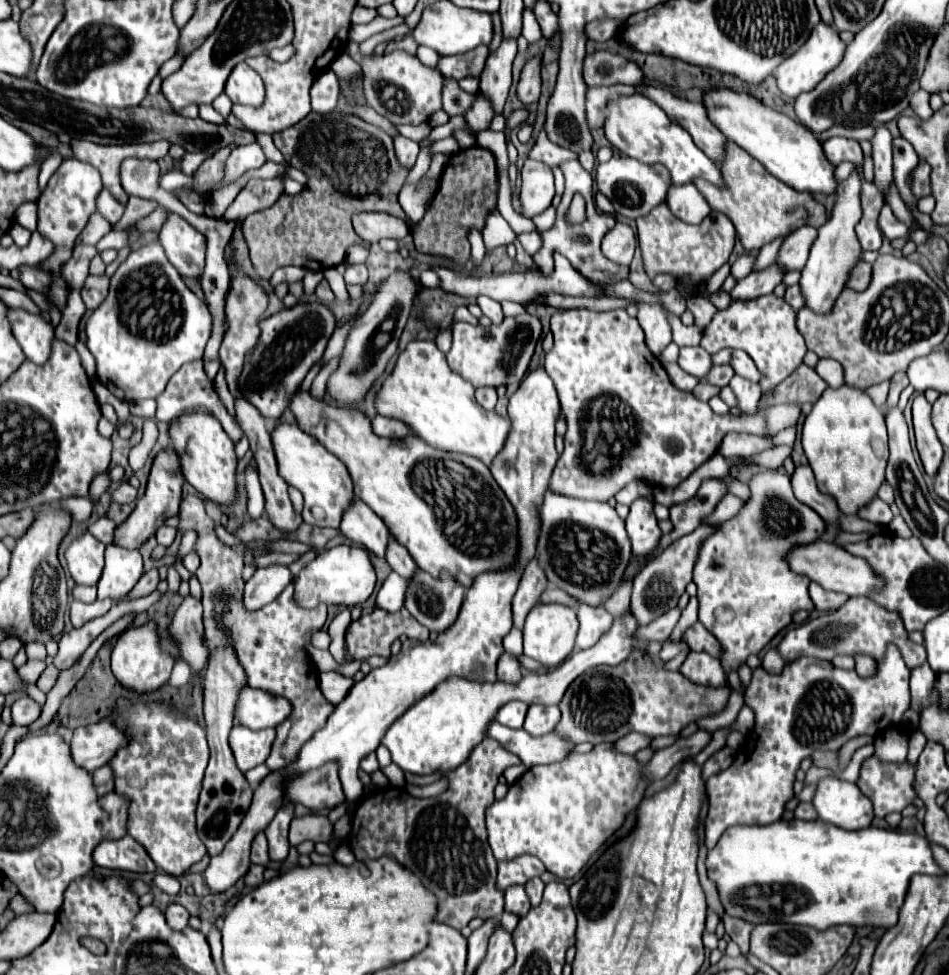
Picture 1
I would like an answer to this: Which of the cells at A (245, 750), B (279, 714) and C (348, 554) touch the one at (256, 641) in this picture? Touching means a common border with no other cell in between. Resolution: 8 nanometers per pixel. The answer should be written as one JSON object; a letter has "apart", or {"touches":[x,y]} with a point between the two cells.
{"A":{"touches":[271,745]},"B":{"touches":[276,695]},"C":{"touches":[300,605]}}

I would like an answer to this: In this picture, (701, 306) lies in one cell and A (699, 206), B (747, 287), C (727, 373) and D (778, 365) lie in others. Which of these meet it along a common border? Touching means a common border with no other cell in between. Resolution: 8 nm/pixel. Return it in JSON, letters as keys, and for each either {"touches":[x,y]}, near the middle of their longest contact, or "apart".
{"A":"apart","B":"apart","C":"apart","D":{"touches":[710,320]}}

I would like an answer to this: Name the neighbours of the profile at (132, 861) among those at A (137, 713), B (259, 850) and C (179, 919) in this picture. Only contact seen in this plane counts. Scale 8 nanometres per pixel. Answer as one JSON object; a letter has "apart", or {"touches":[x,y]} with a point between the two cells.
{"A":{"touches":[144,848]},"B":"apart","C":"apart"}

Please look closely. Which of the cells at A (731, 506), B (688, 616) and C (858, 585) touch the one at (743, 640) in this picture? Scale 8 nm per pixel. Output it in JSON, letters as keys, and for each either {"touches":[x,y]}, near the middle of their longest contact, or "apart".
{"A":{"touches":[735,515]},"B":{"touches":[697,609]},"C":{"touches":[788,564]}}

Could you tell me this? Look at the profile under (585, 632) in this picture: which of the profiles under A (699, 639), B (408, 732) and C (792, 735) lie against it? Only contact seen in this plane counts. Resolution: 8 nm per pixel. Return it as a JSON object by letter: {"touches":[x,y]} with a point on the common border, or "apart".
{"A":"apart","B":{"touches":[598,640]},"C":"apart"}

